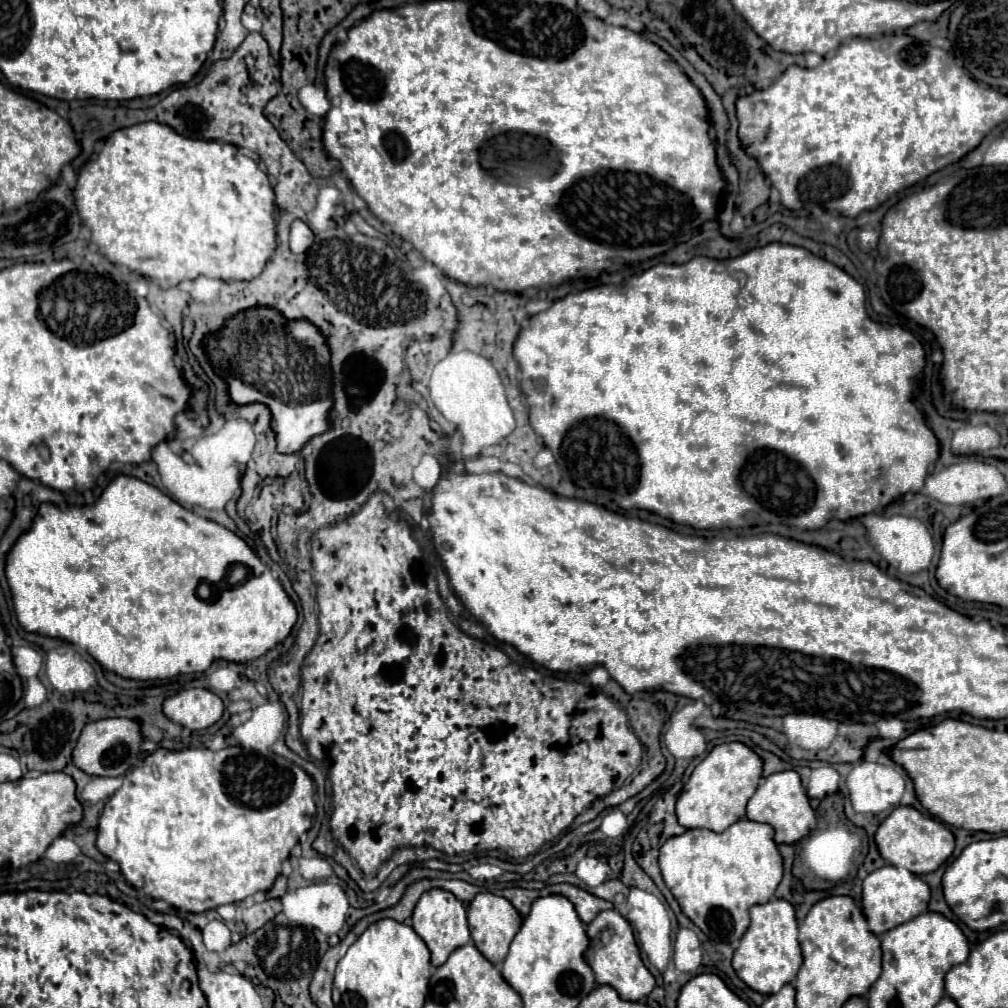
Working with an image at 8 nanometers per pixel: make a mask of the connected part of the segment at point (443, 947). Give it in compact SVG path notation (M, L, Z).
M431 889L429 893L421 895L421 901L415 905L413 911L413 929L415 933L427 943L429 951L431 951L431 963L435 967L443 965L447 961L447 957L457 949L463 947L471 941L469 935L469 927L467 927L467 913L463 903L459 903L459 899L443 889Z

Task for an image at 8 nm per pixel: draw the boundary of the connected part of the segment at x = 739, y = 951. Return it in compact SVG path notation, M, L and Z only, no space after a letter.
M771 899L763 905L751 907L751 925L741 937L733 955L733 969L755 991L763 995L777 993L783 985L791 983L803 963L801 947L797 941L795 907L785 899Z

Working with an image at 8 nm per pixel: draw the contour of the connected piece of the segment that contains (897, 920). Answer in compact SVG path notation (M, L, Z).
M885 865L869 873L867 879L863 881L863 901L861 903L863 903L863 913L869 921L869 929L875 935L883 935L885 931L925 913L929 897L931 897L931 889L919 875L903 867Z

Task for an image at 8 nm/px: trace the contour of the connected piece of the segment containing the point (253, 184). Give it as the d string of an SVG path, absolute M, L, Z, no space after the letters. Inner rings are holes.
M153 121L115 131L105 141L105 147L93 157L93 161L89 161L81 169L79 179L77 179L77 187L75 187L77 209L81 213L83 225L91 229L91 241L99 247L99 253L105 255L111 263L123 265L123 267L131 269L133 273L137 271L139 275L157 281L161 285L161 289L171 289L171 287L179 285L181 281L195 279L199 275L221 279L221 281L251 281L253 277L257 277L265 269L265 265L271 261L271 257L277 249L277 221L275 221L277 203L275 203L275 191L271 187L269 175L259 167L259 163L255 159L247 157L242 152L245 150L240 147L219 141L181 137L181 135L173 133L173 129L169 129L167 125L153 123Z

